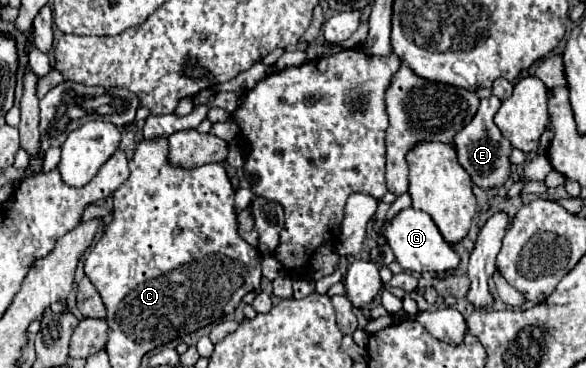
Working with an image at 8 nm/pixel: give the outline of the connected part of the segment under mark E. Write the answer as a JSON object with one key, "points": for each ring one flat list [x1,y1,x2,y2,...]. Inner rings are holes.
{"points":[[495,96,483,98,481,104,479,104,477,114,473,116,473,120,453,138,453,146,457,150,459,164,471,176,471,182,475,186,483,188,483,190,499,188,499,186,503,186,511,178,511,162,509,162,509,156,511,156,513,146,511,146,511,142,501,134,501,130,493,122,493,116,499,110,499,106,501,106,501,100,499,98,495,98]]}

